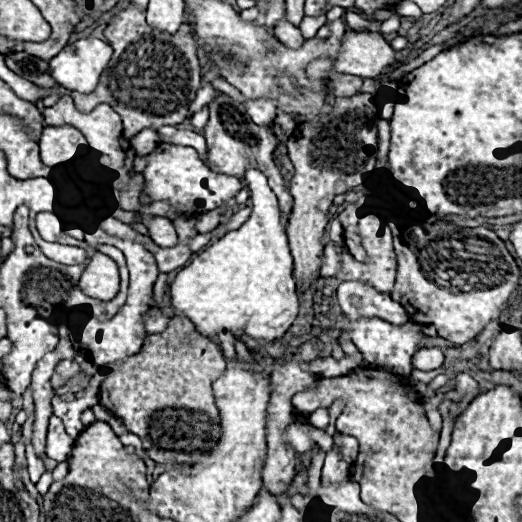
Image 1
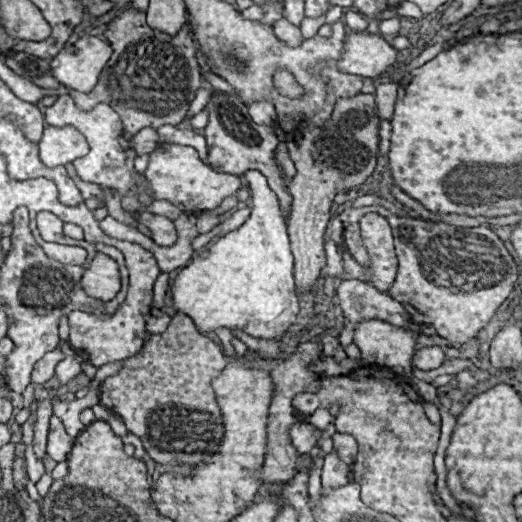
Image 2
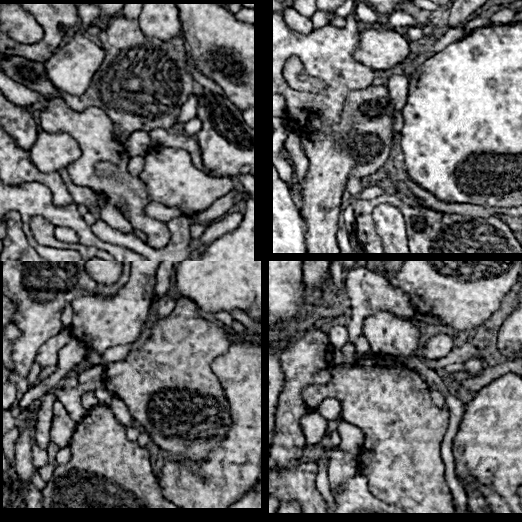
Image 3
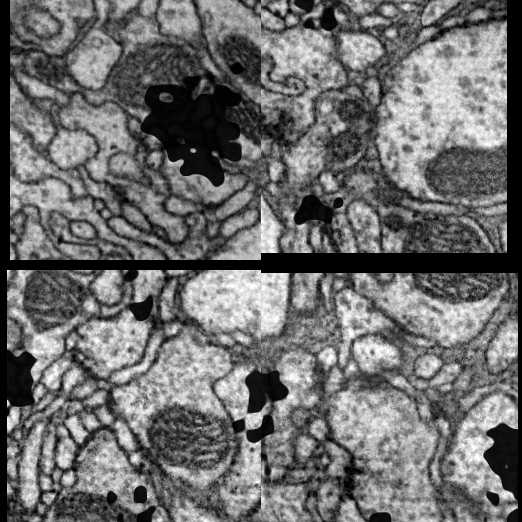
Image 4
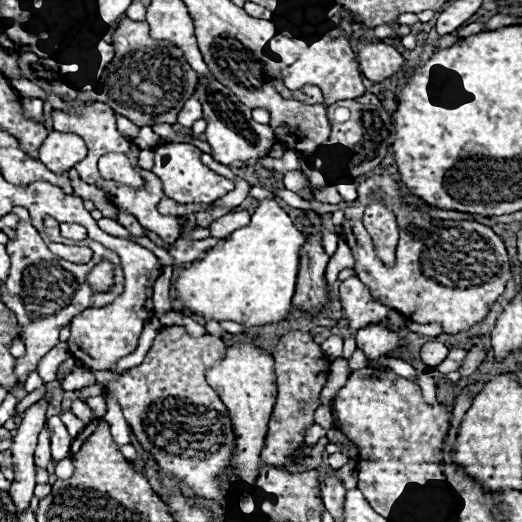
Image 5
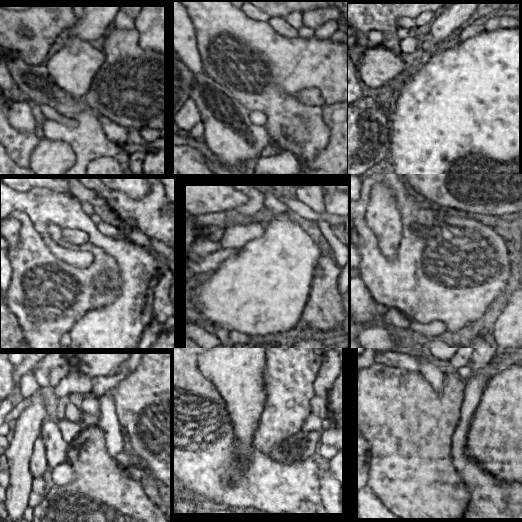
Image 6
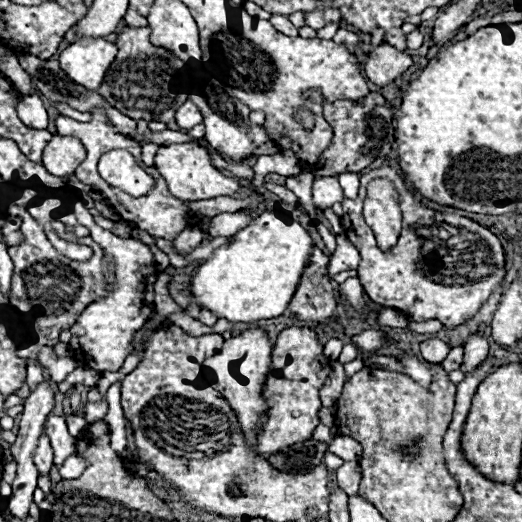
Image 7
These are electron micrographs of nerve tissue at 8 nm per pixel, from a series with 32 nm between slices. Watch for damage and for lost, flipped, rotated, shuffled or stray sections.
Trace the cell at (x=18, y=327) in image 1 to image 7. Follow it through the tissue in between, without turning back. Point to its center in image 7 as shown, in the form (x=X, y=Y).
(x=50, y=292)

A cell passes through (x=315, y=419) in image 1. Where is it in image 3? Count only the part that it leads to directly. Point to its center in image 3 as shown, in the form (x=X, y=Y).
(x=330, y=409)

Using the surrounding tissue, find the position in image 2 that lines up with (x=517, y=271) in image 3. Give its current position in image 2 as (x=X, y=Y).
(x=510, y=281)

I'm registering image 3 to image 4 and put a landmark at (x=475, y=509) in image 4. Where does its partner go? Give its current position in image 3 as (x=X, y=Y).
(x=487, y=488)

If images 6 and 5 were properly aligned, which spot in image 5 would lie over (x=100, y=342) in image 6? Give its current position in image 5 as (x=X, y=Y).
(x=100, y=337)

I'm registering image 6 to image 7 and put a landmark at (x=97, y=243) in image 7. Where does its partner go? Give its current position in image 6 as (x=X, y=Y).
(x=97, y=248)

